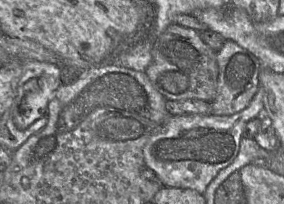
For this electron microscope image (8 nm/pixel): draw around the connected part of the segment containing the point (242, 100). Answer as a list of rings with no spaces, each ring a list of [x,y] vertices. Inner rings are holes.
[[[226,40],[217,52],[219,69],[216,95],[211,104],[211,114],[229,116],[246,108],[259,88],[259,73],[262,69],[260,61],[251,52],[236,42]]]

